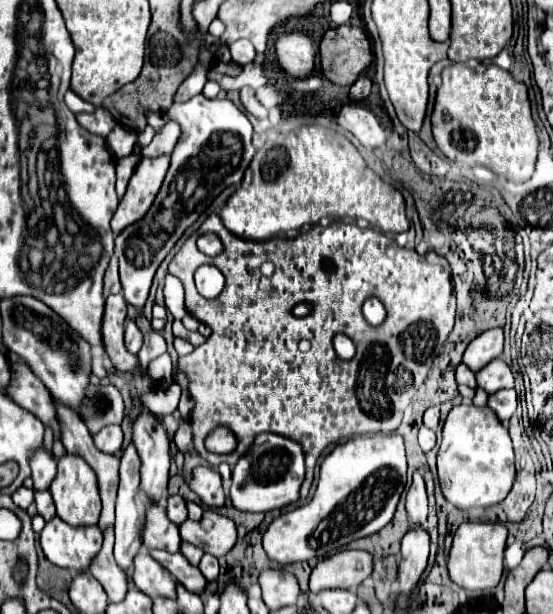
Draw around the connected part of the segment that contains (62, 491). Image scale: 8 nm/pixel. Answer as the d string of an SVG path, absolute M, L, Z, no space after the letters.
M64 453L58 459L58 473L50 485L50 493L56 503L56 513L62 521L70 525L96 525L100 517L100 489L98 477L84 457L76 453Z

